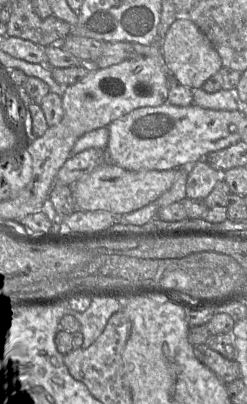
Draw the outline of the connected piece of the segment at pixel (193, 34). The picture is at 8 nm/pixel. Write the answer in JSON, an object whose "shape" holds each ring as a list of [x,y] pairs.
{"shape":[[[179,16],[170,26],[162,42],[162,54],[169,73],[179,84],[190,89],[202,88],[203,84],[223,67],[212,43],[198,26],[185,16]]]}

